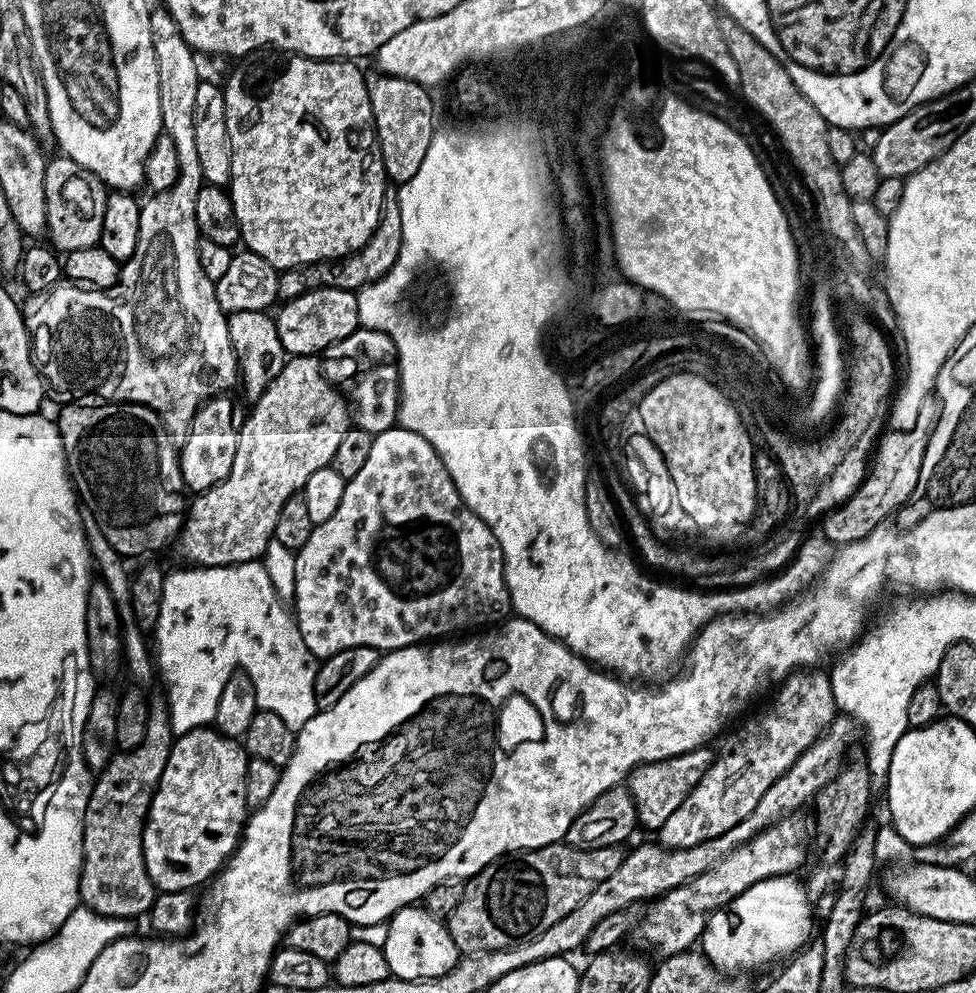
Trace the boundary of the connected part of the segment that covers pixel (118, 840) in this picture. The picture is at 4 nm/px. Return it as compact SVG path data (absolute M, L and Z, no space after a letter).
M153 699L148 705L146 718L146 734L142 742L129 752L117 751L110 762L95 777L90 794L90 802L86 802L84 815L84 857L80 871L80 904L100 915L116 916L118 919L137 918L149 911L158 890L152 885L150 874L146 870L144 851L142 850L142 834L144 823L148 817L148 807L156 793L158 782L162 778L162 770L166 770L166 758L170 758L174 733L167 699Z

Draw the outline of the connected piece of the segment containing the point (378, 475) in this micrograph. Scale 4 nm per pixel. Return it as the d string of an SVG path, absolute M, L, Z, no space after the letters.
M399 426L373 435L370 455L366 457L362 470L358 470L358 474L354 474L354 478L345 483L338 510L334 510L334 514L330 514L326 522L313 527L310 542L306 542L306 546L302 546L295 555L294 619L302 634L302 642L306 642L312 655L317 658L333 656L338 654L338 650L346 650L350 646L370 646L381 650L420 646L433 638L448 638L453 634L464 634L469 630L499 625L509 615L512 607L512 599L504 577L504 555L498 546L498 538L494 538L490 526L486 526L486 522L482 522L478 514L474 514L464 505L434 446L430 446L426 438Z

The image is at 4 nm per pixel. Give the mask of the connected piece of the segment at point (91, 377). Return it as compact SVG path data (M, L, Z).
M163 6L153 7L151 9L152 17L150 18L150 38L154 42L154 58L158 62L158 94L160 95L160 122L162 125L163 135L169 136L170 138L174 138L174 150L178 150L178 178L174 182L174 186L170 186L170 190L166 190L165 192L158 192L152 195L149 195L149 200L146 199L140 205L140 229L138 230L138 246L136 247L136 253L134 253L129 260L123 261L121 270L120 270L120 281L114 285L113 288L108 288L103 292L102 290L98 290L97 288L86 288L83 289L78 284L70 284L67 282L61 282L56 285L55 288L52 289L51 292L47 293L43 297L44 300L40 305L37 306L36 309L33 310L32 316L27 317L26 323L28 325L28 331L30 333L30 339L32 341L32 355L36 361L36 368L40 372L40 377L44 379L47 391L49 393L52 392L54 395L60 399L59 403L61 405L70 404L73 402L84 402L89 398L95 398L100 402L111 402L113 404L141 404L142 406L146 406L150 410L154 410L156 413L160 415L162 418L162 422L166 426L166 430L171 434L174 438L183 438L188 435L190 429L192 429L192 423L194 422L194 418L196 417L197 410L200 409L202 405L206 403L207 400L212 399L214 396L223 396L225 394L231 393L233 390L232 387L237 387L238 384L238 365L236 363L236 355L234 354L234 346L230 342L230 330L228 329L228 316L224 313L222 309L218 306L218 298L216 297L216 285L210 278L206 278L206 270L202 270L202 266L198 262L198 246L200 245L200 241L202 239L200 231L198 230L198 226L196 225L196 219L194 218L194 202L198 198L198 190L202 190L205 186L205 178L202 174L202 166L198 163L198 145L196 145L196 141L194 139L194 101L196 99L196 95L198 94L198 86L202 82L202 76L200 76L200 68L196 65L196 60L198 60L197 53L192 51L191 46L186 42L186 38L182 38L182 34L178 30L178 22L174 22L174 18L168 13L168 9Z

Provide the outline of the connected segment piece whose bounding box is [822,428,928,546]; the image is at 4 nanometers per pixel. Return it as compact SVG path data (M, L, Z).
M888 430L885 436L881 435L870 457L870 467L862 485L862 494L850 497L846 503L839 504L834 511L823 517L824 539L833 546L858 542L866 538L866 534L870 534L874 526L889 519L893 512L907 504L910 494L914 494L914 486L918 486L918 478L922 474L922 458L926 458L927 445L928 435L923 430Z

